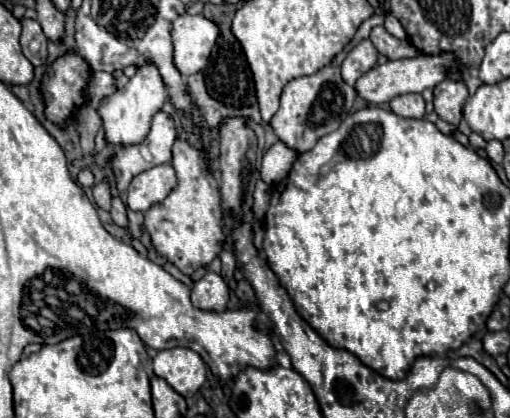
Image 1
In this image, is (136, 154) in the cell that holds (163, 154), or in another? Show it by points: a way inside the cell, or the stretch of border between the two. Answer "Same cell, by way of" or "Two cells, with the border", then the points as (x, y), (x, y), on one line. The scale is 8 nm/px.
Same cell, by way of (158, 159), (143, 164)

